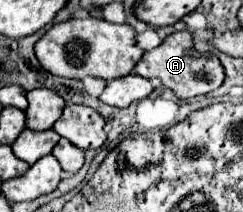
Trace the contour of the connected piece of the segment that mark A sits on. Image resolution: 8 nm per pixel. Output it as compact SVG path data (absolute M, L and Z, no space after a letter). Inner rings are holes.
M186 29L172 33L162 41L162 45L158 45L152 51L146 51L144 57L138 61L138 65L134 67L134 71L146 79L160 81L164 87L172 89L178 99L192 99L210 93L224 83L224 67L220 59L214 53L200 55L198 51L194 51L192 33L188 33Z

